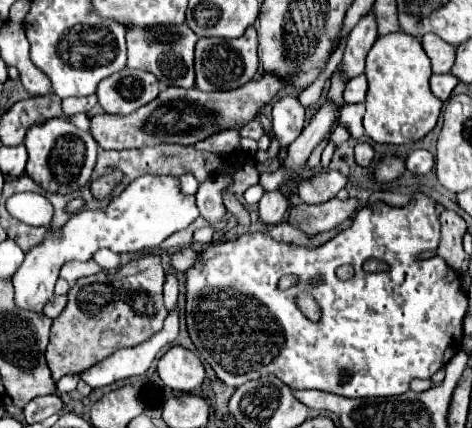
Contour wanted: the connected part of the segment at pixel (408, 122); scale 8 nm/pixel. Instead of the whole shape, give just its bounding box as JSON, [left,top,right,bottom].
[363,31,441,145]

